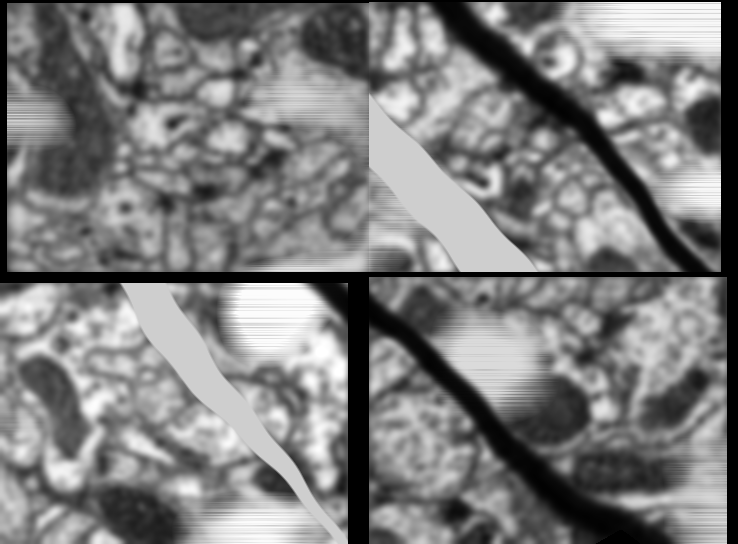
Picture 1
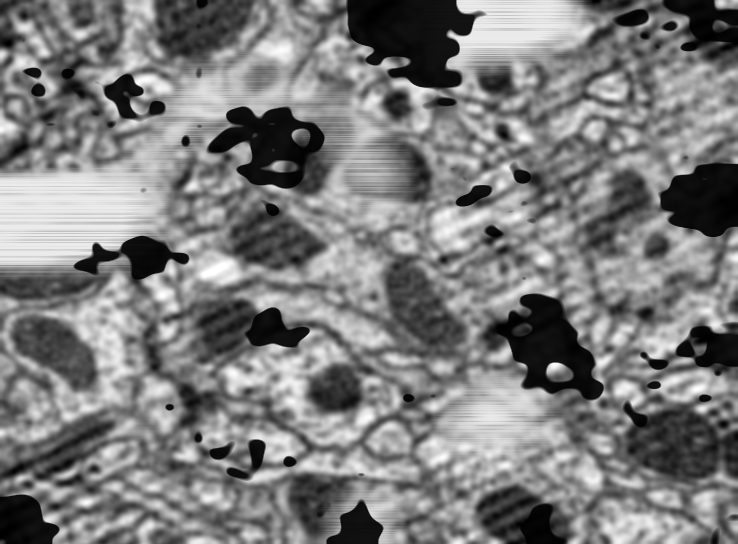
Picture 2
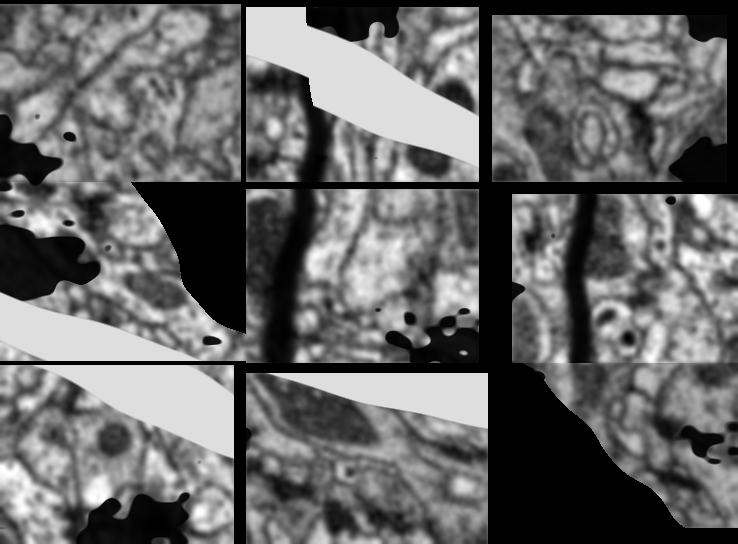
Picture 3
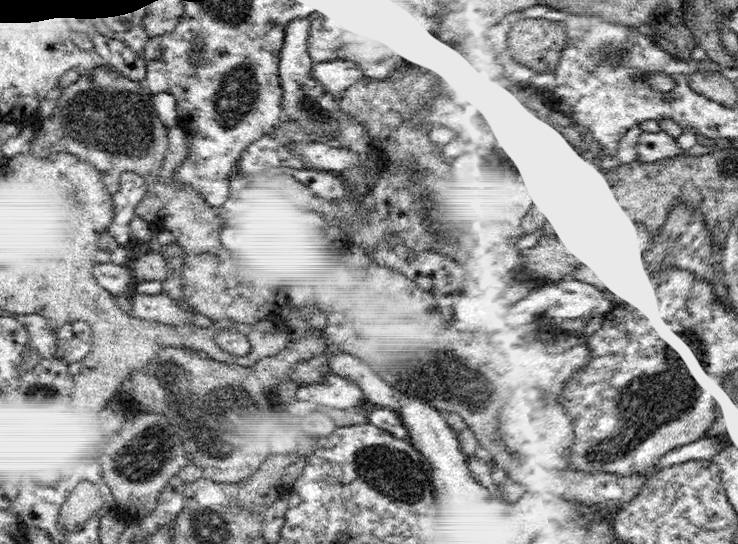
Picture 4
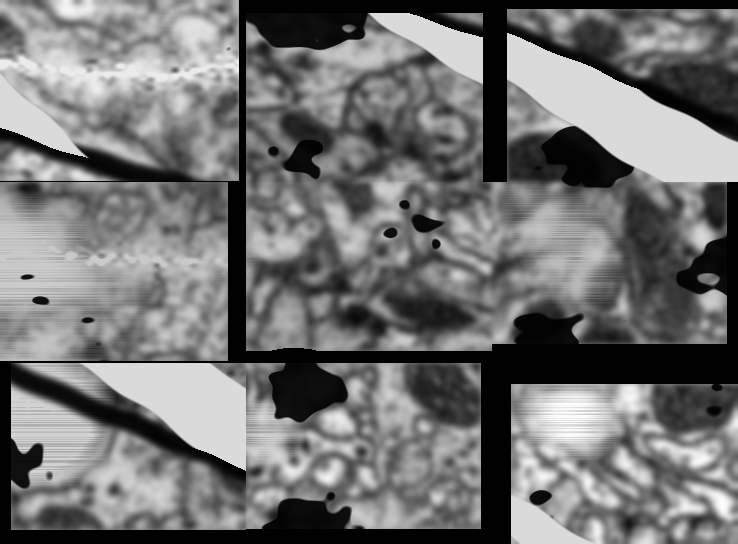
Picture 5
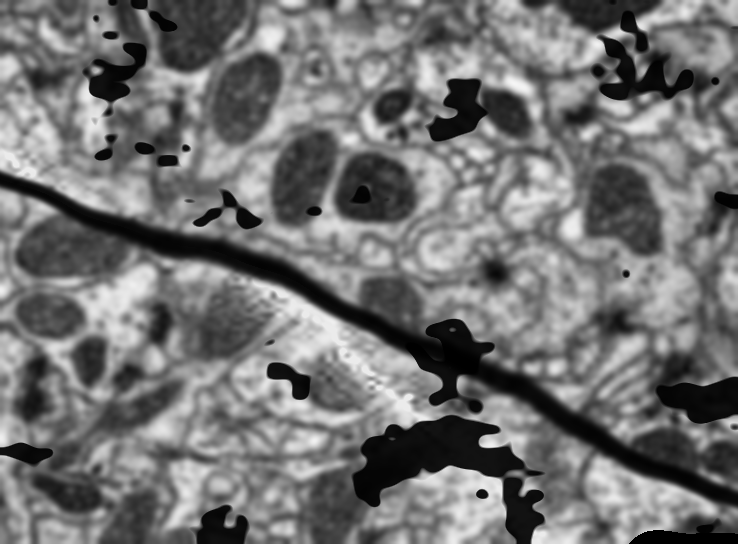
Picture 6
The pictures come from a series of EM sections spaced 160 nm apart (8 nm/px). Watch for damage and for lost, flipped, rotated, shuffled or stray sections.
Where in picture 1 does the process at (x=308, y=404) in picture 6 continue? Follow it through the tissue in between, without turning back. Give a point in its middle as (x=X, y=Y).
(x=337, y=384)

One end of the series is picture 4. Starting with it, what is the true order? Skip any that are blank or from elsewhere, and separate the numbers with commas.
4, 3, 1, 5, 2, 6

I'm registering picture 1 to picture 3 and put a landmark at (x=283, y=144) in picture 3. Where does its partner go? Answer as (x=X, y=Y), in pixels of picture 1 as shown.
(x=548, y=301)

